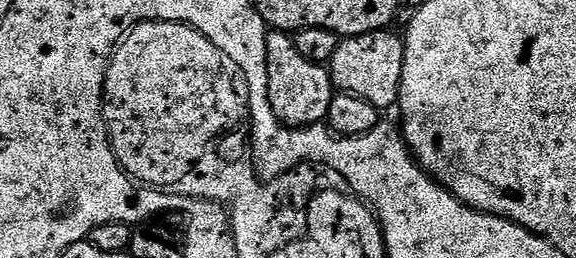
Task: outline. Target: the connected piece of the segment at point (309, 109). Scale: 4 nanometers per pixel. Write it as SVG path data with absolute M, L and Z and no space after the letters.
M269 29L266 36L266 68L268 69L268 99L274 108L274 116L293 127L320 124L327 119L334 97L332 75L327 65L311 62L296 47L295 37L283 30Z

